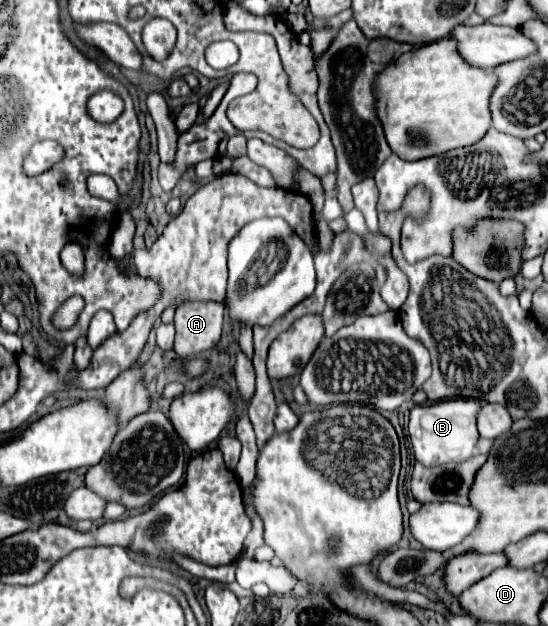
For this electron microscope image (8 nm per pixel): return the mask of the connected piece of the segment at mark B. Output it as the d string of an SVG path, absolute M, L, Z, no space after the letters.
M466 398L436 402L430 406L414 406L410 410L408 434L414 446L416 458L424 466L440 466L446 462L464 462L468 456L472 456L480 438L476 428L478 410L480 410L480 402L466 400Z

